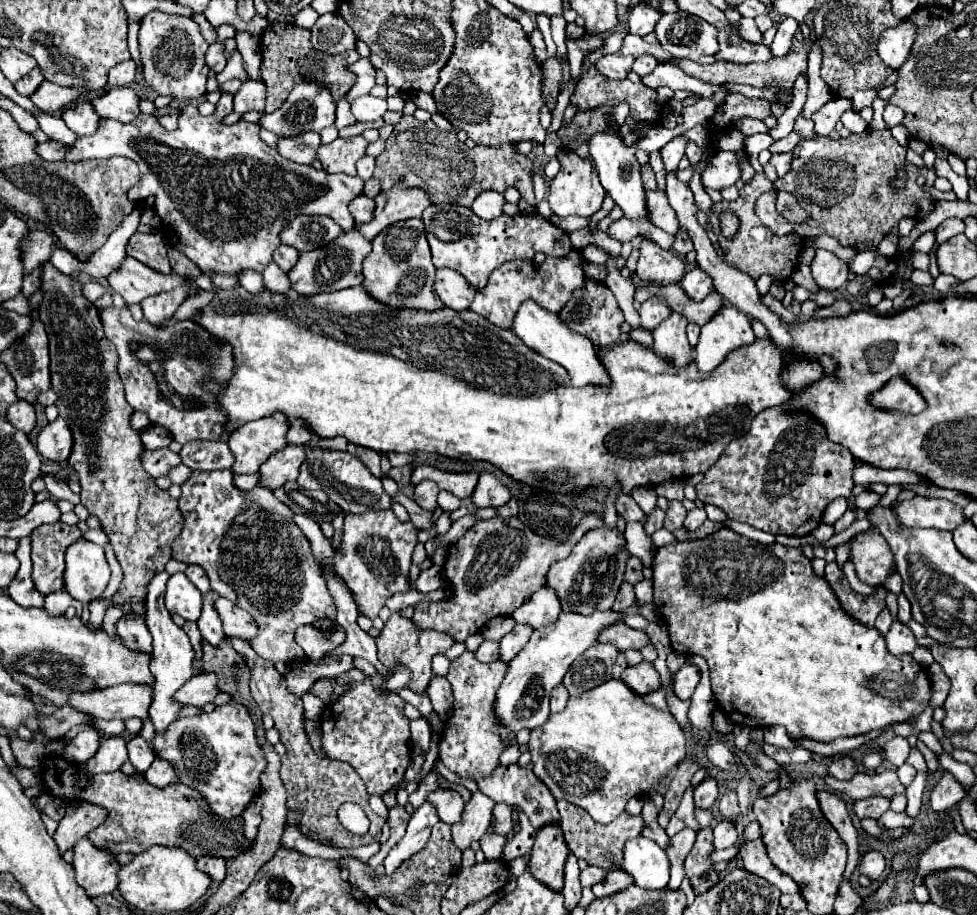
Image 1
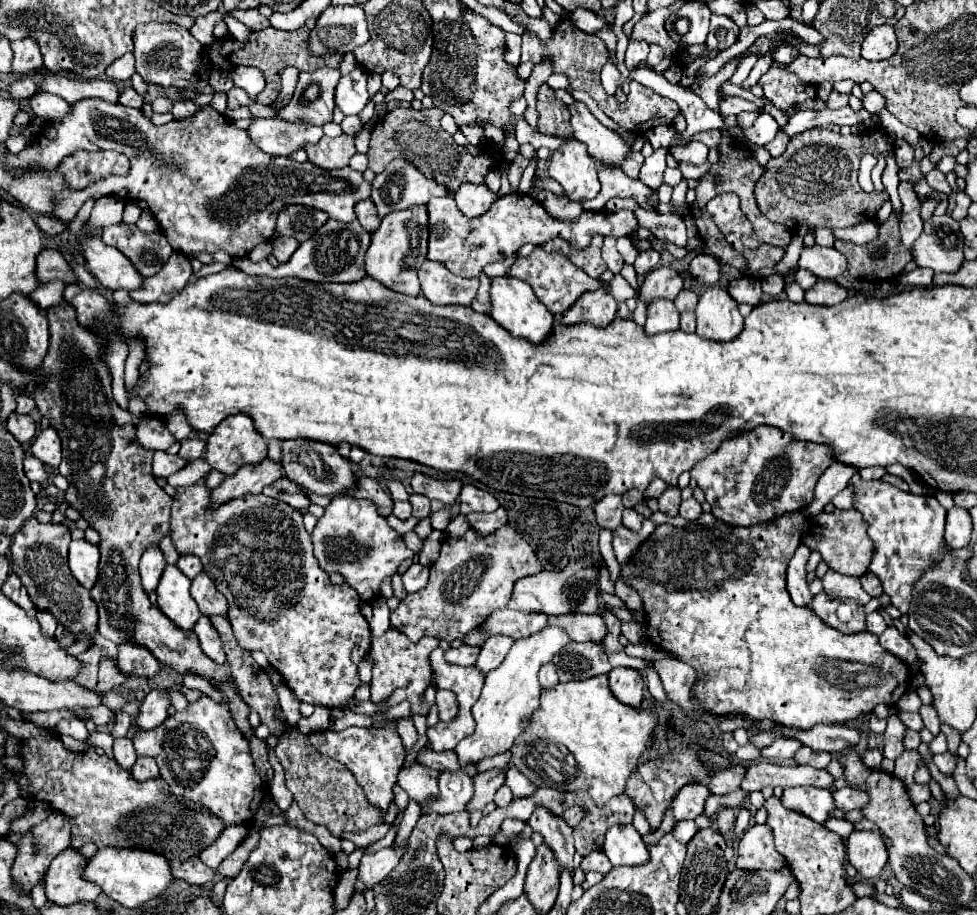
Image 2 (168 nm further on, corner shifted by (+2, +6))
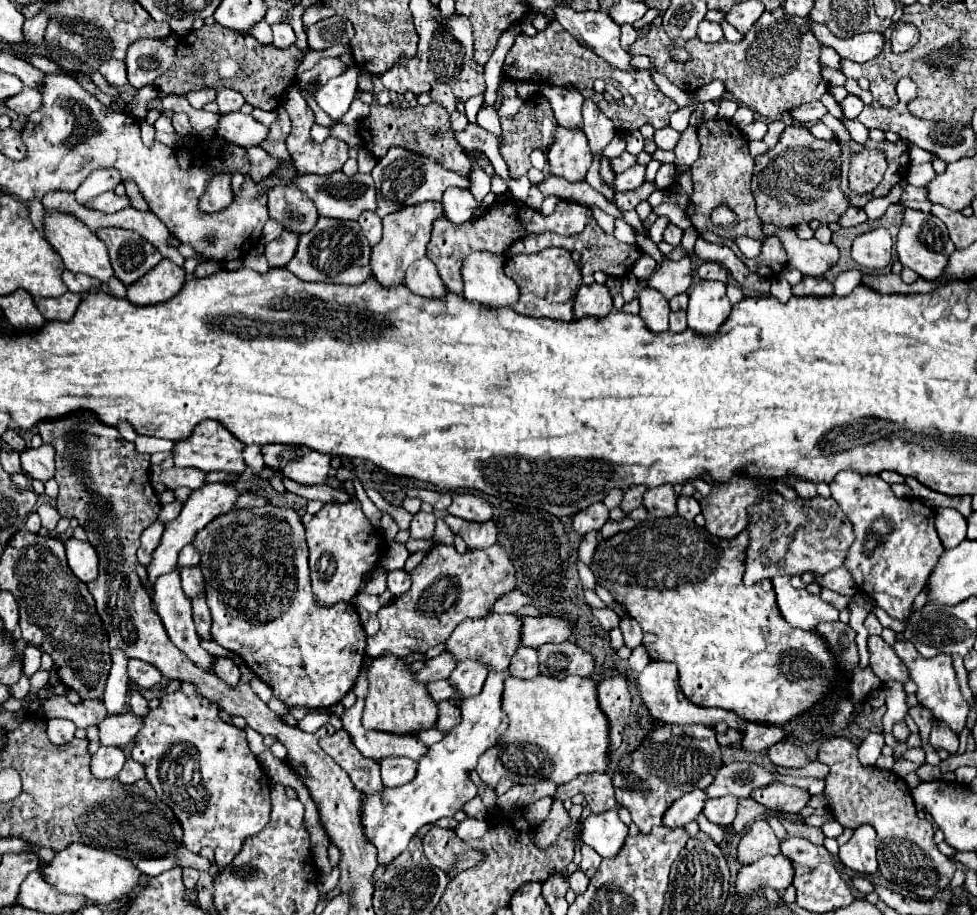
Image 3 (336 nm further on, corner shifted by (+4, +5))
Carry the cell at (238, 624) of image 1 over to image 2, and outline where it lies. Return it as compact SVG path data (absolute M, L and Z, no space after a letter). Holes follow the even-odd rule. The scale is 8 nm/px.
M200 572L194 580L192 580L192 588L190 588L190 594L192 598L196 600L200 612L204 616L214 616L214 614L220 614L220 616L226 616L228 612L228 602L226 598L216 590L214 582L204 574Z

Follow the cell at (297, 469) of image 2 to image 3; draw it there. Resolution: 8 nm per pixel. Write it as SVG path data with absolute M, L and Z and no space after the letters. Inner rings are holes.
M264 445L262 455L264 455L264 463L270 469L280 469L284 473L284 477L288 477L288 479L292 479L292 481L296 481L300 485L326 483L328 473L330 473L332 457L326 455L326 453L312 451L308 447L300 447L300 445Z

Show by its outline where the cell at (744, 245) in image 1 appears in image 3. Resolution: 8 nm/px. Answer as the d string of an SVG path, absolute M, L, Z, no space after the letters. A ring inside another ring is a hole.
M714 117L698 127L698 141L702 143L702 149L700 149L700 159L692 165L693 194L686 209L692 225L698 231L714 231L732 241L744 235L756 241L764 241L766 235L762 231L762 221L756 215L756 201L750 189L754 175L754 159L748 153L748 139L740 129L734 127L732 121ZM720 203L732 207L738 213L740 223L734 229L724 231L712 225L711 211Z

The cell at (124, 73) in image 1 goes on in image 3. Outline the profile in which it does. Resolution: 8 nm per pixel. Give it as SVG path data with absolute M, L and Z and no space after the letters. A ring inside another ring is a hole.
M118 59L104 61L104 65L100 65L100 73L114 87L122 87L122 85L128 83L128 73L126 73L126 63L124 61L118 61Z

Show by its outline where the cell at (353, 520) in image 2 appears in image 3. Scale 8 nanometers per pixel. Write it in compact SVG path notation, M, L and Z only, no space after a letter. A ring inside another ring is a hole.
M326 503L306 527L306 541L310 549L310 577L312 591L322 605L336 601L350 601L362 587L366 573L378 567L384 555L384 541L380 531L362 513L360 503Z

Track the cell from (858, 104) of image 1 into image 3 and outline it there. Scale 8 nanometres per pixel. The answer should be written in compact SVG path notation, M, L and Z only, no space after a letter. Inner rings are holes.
M816 101L816 103L804 103L804 105L796 107L796 109L790 111L790 113L792 113L792 117L794 117L796 121L816 123L816 121L820 121L820 119L828 113L828 109L822 105L822 101Z

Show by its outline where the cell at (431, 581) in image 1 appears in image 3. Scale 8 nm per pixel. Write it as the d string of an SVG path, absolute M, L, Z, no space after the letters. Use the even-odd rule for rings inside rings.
M396 569L396 571L390 571L388 573L388 591L392 595L402 595L406 593L408 589L412 587L412 579L410 579L410 573L404 571L404 569Z

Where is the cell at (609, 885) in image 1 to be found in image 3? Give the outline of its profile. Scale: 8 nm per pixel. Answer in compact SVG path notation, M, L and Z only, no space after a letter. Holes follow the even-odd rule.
M576 869L576 871L570 875L570 889L572 889L576 895L584 893L586 887L588 887L588 883L590 883L590 879L588 879L580 869Z

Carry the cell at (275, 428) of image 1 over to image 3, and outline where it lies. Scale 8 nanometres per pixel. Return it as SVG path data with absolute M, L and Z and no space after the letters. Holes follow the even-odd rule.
M202 421L192 437L180 441L174 445L172 455L174 455L174 465L176 467L198 467L202 471L224 471L224 473L234 473L234 475L242 475L242 471L248 467L242 451L244 451L244 443L240 439L236 439L224 425L220 425L218 421Z

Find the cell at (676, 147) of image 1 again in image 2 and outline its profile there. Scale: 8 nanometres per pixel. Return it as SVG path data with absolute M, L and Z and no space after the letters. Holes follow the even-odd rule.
M668 148L654 150L654 154L650 158L646 158L640 168L638 178L642 178L642 182L652 190L658 190L662 184L662 174L666 170L666 154L668 154Z

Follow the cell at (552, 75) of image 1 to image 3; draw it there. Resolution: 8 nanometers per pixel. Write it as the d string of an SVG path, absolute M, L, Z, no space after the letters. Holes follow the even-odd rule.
M540 93L526 99L524 105L520 107L518 115L514 115L512 119L500 119L500 121L502 121L502 131L504 131L504 145L500 147L500 153L502 153L504 161L508 163L510 175L514 179L518 179L518 177L528 173L528 169L524 169L524 165L530 163L528 157L534 149L548 151L550 143L554 141L554 131L558 129L558 121L554 119L554 113L552 113L552 107L550 107L548 99Z

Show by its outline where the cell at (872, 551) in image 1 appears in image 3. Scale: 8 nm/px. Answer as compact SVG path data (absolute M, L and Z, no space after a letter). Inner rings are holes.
M768 495L764 501L750 509L750 545L748 545L748 561L746 561L746 573L744 573L744 585L752 585L762 579L774 579L778 575L802 575L806 571L824 575L832 569L838 569L844 565L850 545L854 543L854 529L848 517L842 513L842 509L832 503L828 507L828 499L814 497L814 499L802 499L798 497L794 503L786 501L782 495Z

